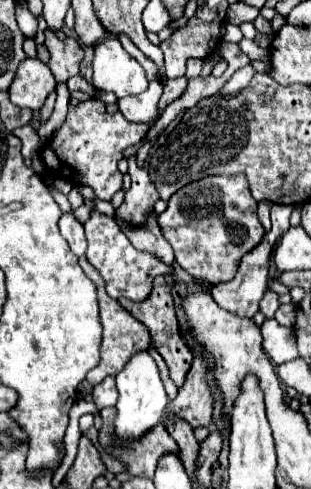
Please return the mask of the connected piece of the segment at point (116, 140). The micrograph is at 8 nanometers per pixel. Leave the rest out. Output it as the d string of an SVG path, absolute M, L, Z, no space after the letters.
M92 97L68 109L64 123L52 133L42 161L54 177L68 179L76 185L88 185L94 189L98 199L110 201L112 195L122 189L122 173L116 167L122 159L122 151L140 143L148 129L150 123L132 123L120 111L110 115L106 111L106 103L102 103L98 97Z

